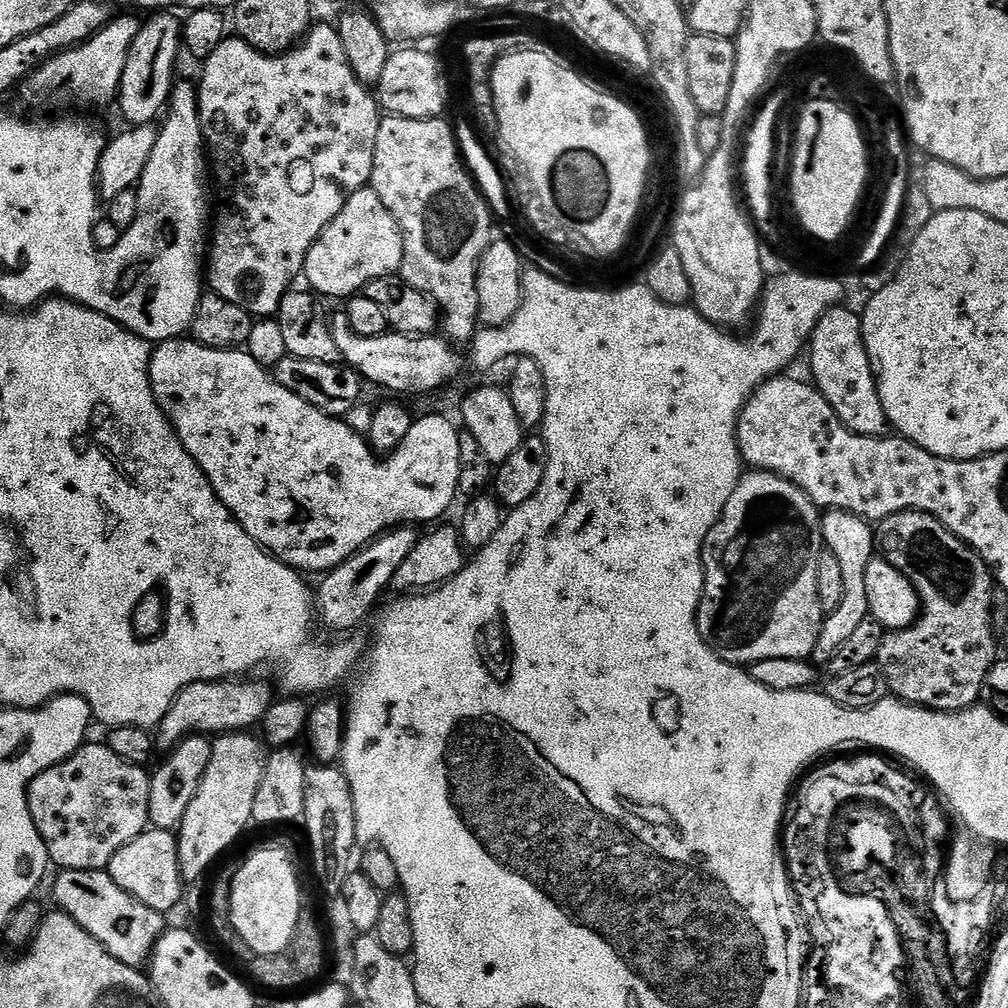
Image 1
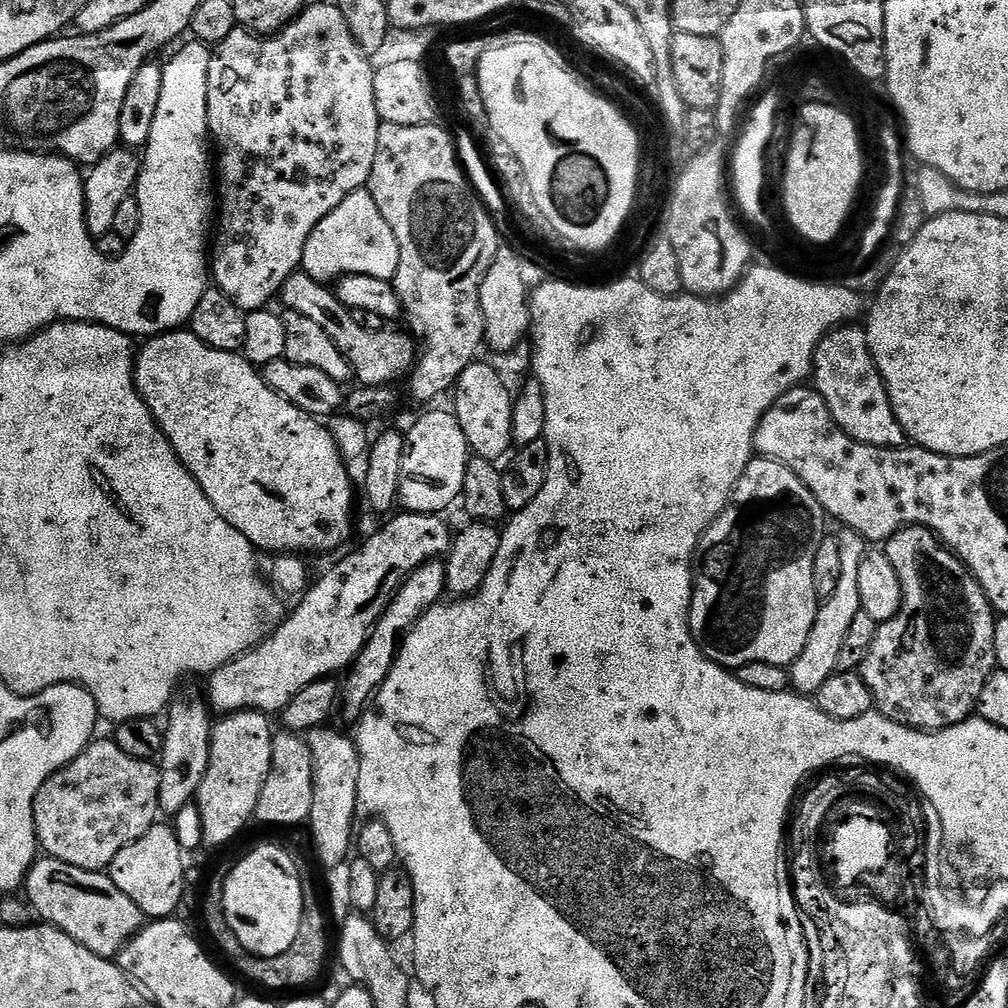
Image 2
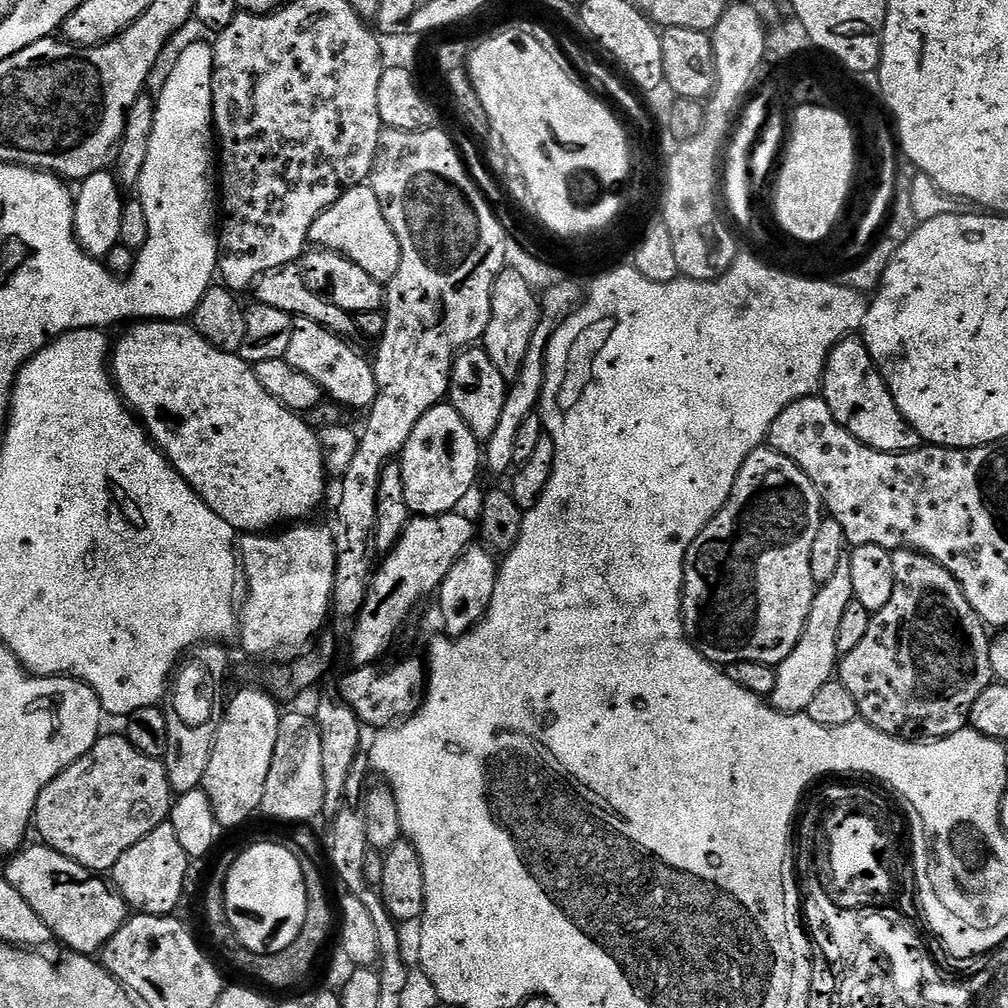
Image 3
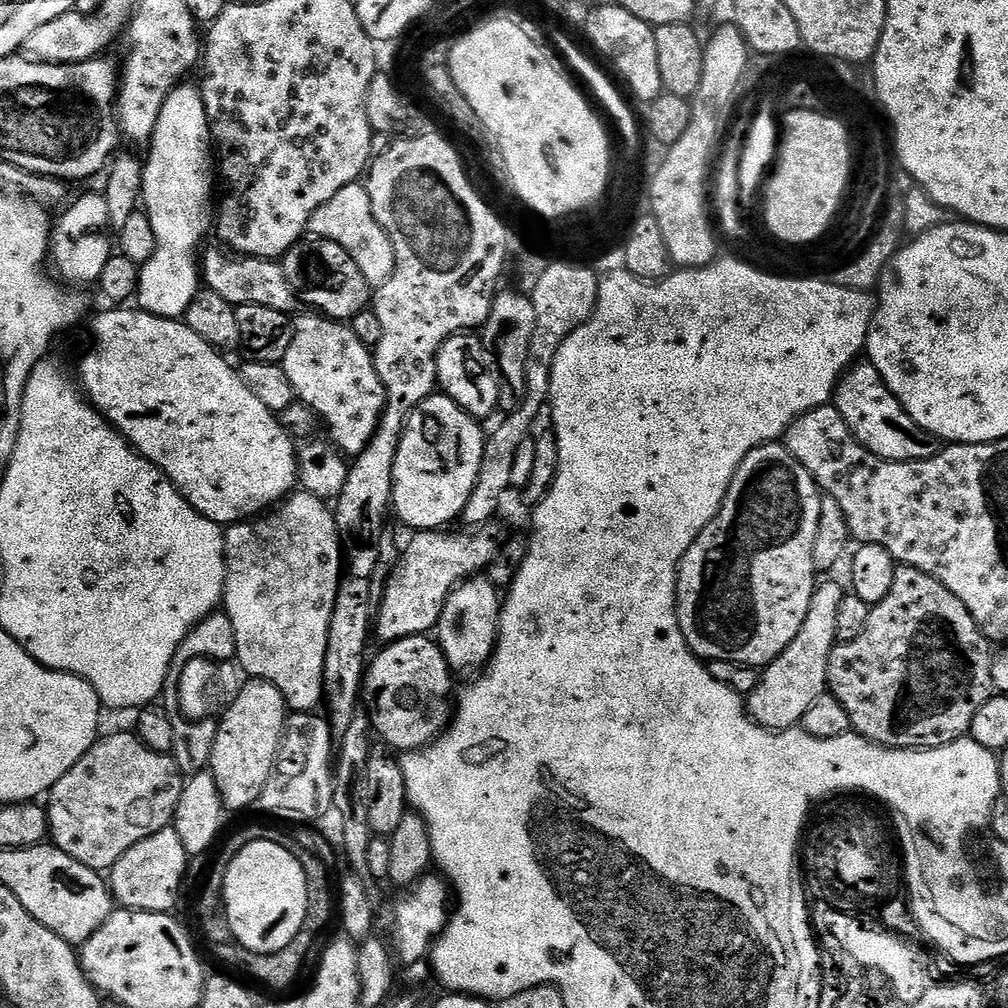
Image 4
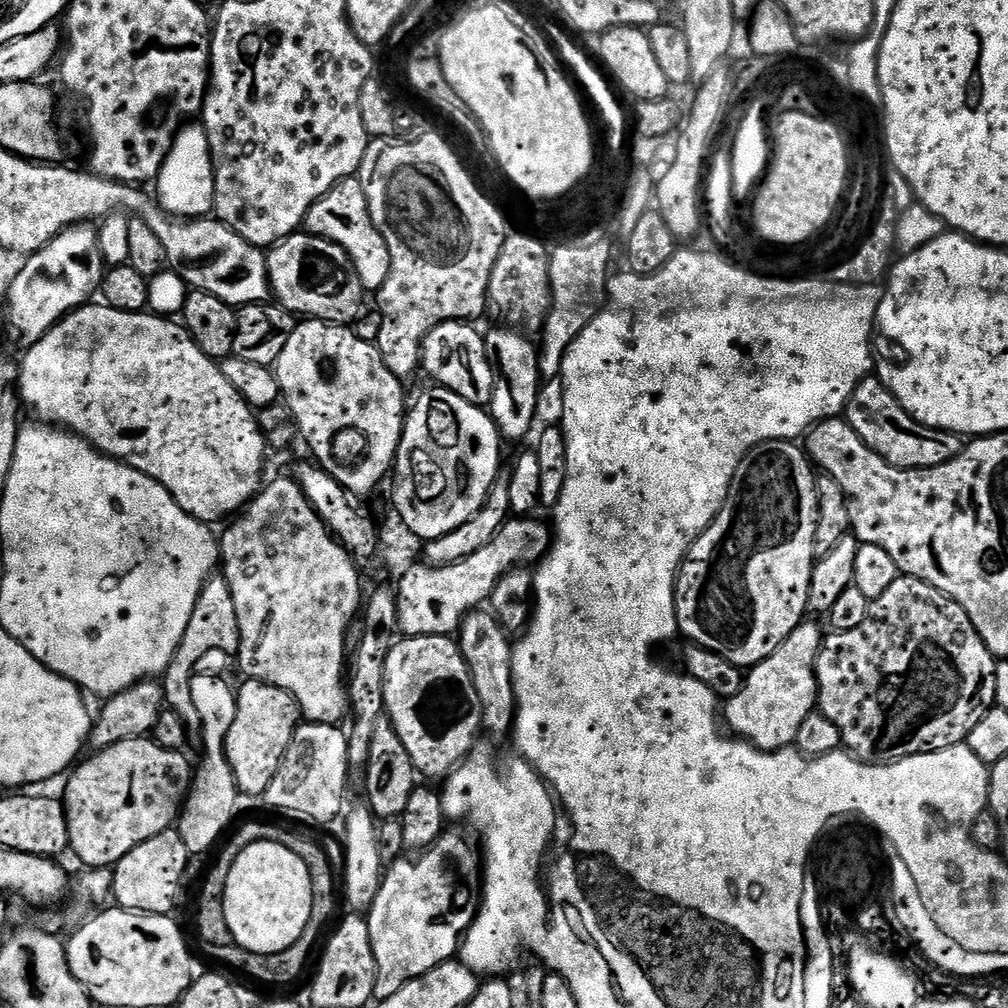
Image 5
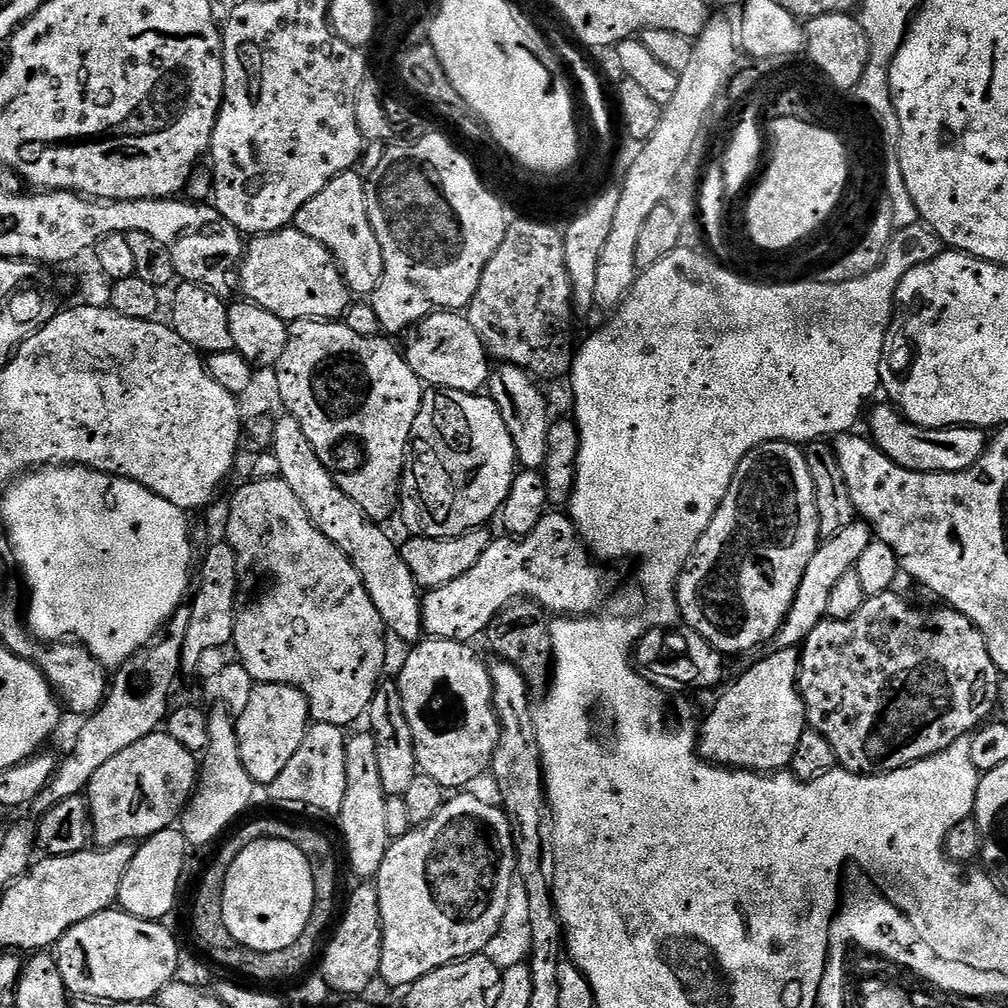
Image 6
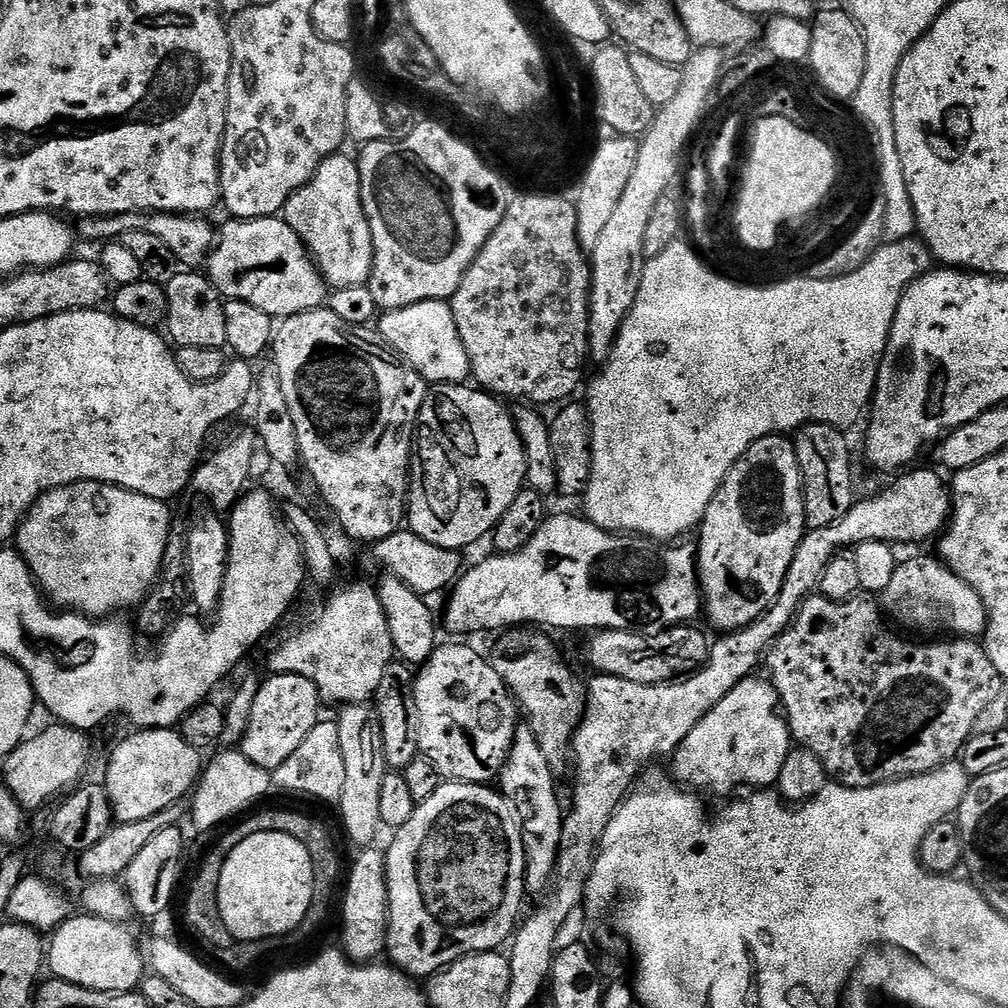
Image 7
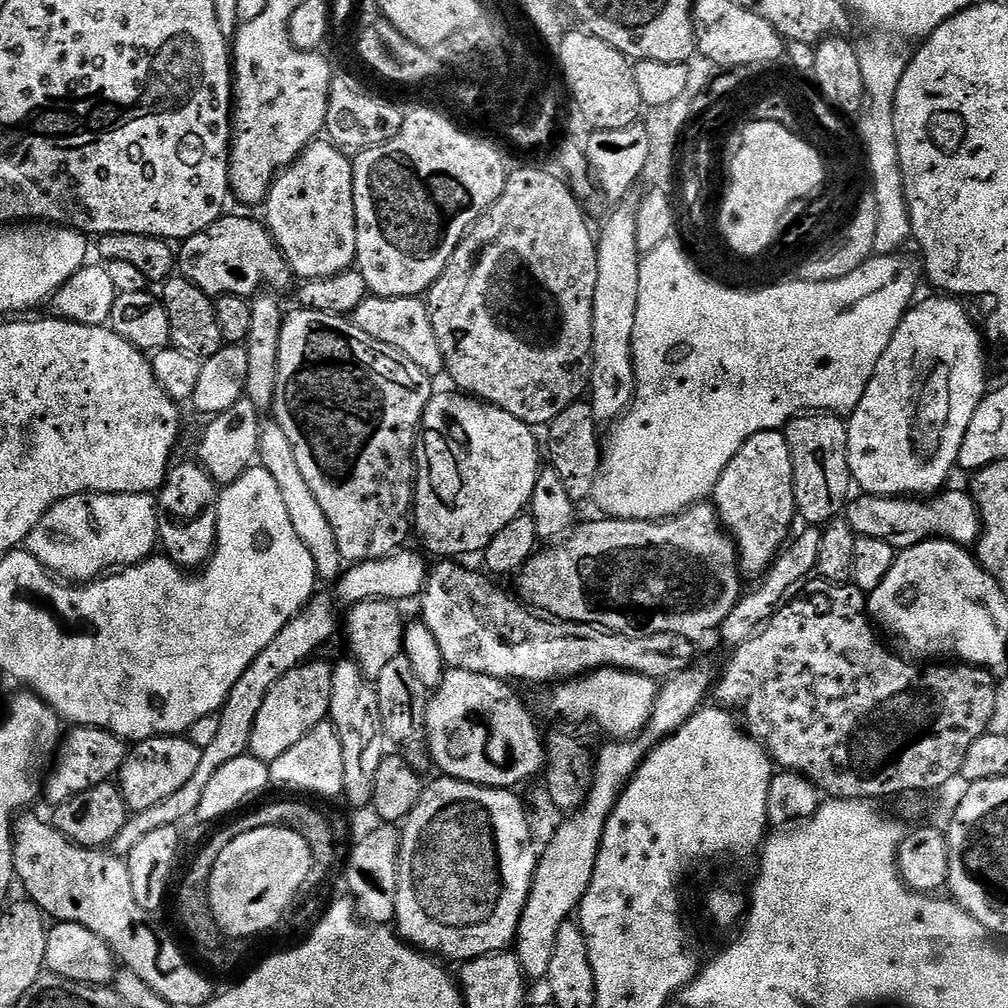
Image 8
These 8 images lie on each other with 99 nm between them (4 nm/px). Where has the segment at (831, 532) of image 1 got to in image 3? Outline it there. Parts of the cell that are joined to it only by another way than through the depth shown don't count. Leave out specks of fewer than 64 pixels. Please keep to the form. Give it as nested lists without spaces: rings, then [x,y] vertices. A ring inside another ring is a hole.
[[[845,562],[838,566],[838,574],[830,582],[819,585],[814,602],[810,606],[810,618],[802,630],[802,638],[794,650],[780,664],[775,665],[778,686],[774,686],[770,697],[773,708],[779,712],[807,713],[811,700],[818,695],[818,690],[826,686],[838,672],[838,661],[841,657],[838,650],[838,630],[842,627],[842,618],[846,608],[855,600],[854,581],[850,578],[851,568]]]

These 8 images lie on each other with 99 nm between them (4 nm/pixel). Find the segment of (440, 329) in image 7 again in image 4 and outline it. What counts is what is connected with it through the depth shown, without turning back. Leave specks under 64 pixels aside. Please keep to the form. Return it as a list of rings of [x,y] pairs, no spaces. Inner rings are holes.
[[[476,334],[452,336],[443,346],[436,359],[438,374],[436,383],[439,391],[451,398],[452,403],[468,412],[477,421],[484,422],[500,408],[500,391],[496,369],[492,366],[492,356],[484,348],[484,341]]]

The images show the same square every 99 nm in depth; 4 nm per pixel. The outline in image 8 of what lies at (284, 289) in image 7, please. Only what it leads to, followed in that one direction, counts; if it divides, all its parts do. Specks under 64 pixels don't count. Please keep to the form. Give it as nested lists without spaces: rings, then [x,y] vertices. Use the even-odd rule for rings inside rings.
[[[231,214],[221,216],[206,230],[179,245],[178,272],[213,298],[221,294],[252,298],[263,289],[260,288],[263,284],[284,288],[294,280],[287,258],[267,227],[261,221],[259,224],[256,220]]]

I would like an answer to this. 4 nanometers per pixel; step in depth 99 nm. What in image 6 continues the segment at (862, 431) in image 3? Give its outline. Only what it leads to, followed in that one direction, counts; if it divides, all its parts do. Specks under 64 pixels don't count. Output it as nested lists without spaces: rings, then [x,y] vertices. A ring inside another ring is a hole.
[[[880,404],[870,412],[867,413],[867,431],[872,443],[895,464],[911,472],[961,472],[974,466],[976,459],[986,450],[986,432],[982,428],[922,428],[919,424],[911,424],[904,419],[899,407],[892,405],[891,408],[888,404]]]

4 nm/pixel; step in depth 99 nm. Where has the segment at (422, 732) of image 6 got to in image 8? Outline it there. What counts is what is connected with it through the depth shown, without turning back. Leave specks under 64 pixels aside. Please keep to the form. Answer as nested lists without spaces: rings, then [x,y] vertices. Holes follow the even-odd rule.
[[[453,668],[445,671],[444,680],[440,685],[431,693],[430,699],[426,704],[426,729],[428,728],[428,737],[426,737],[426,743],[428,745],[428,751],[432,753],[432,762],[437,769],[441,768],[445,777],[461,780],[467,784],[477,784],[483,788],[507,788],[509,790],[515,789],[515,784],[524,784],[527,780],[532,780],[541,775],[546,768],[546,744],[542,739],[542,732],[536,729],[536,724],[532,721],[532,716],[528,713],[528,708],[522,701],[516,697],[516,692],[511,683],[499,680],[493,676],[487,676],[486,674],[474,674],[470,670],[458,670]]]

